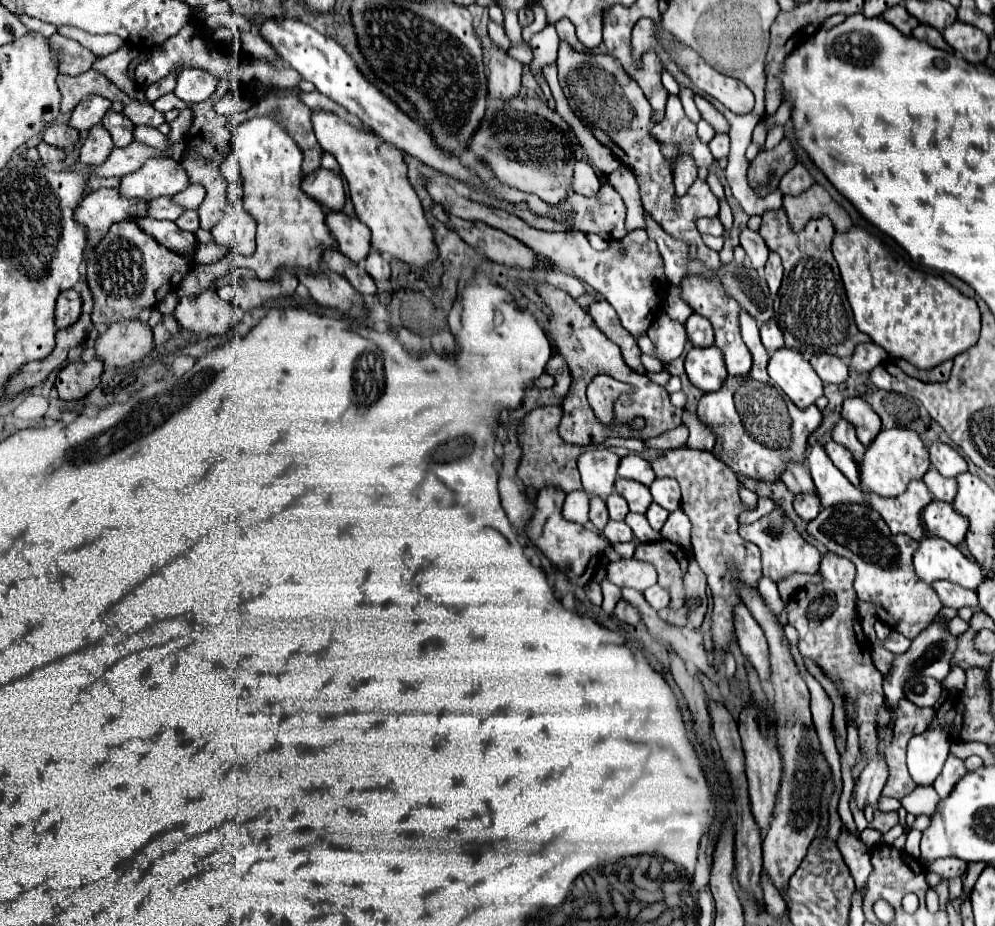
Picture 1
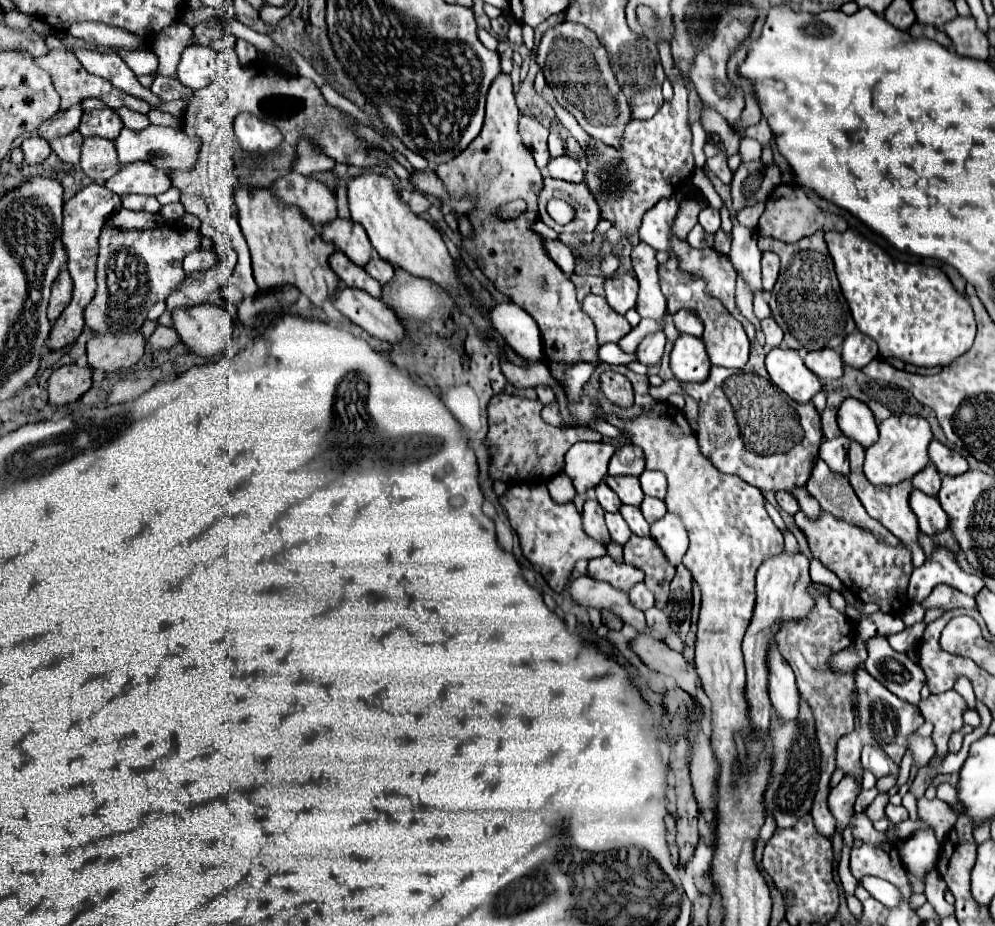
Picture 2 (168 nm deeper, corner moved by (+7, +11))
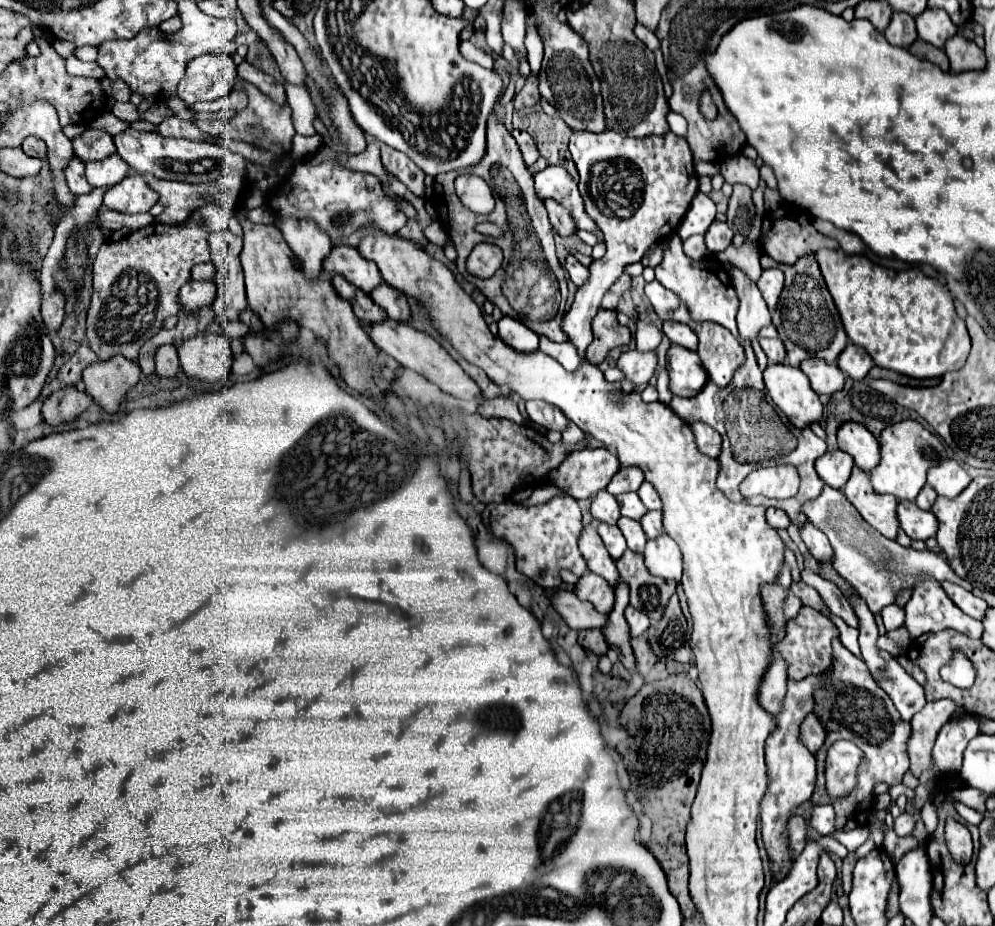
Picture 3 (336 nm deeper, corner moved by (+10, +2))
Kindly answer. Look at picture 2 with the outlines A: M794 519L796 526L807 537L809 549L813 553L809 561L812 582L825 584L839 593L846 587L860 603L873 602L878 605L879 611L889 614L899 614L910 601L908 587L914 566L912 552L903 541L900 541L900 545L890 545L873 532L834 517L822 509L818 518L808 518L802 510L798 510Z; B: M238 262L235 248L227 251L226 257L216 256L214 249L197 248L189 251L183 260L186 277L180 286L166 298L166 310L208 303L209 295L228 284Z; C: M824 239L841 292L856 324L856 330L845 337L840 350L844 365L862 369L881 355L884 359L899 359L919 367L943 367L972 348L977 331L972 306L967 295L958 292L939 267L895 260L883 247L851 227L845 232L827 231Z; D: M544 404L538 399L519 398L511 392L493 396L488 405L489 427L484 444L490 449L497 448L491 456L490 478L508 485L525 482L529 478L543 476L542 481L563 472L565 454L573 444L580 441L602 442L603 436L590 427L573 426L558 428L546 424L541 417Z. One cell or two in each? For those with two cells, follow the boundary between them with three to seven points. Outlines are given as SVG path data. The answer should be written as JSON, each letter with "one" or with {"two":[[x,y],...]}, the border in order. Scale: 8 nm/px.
{"A":{"two":[[813,557],[816,557],[829,568],[844,586]]},"B":{"two":[[218,258],[209,267],[186,275]]},"C":{"two":[[856,329],[868,335],[876,343],[879,354]]},"D":"one"}

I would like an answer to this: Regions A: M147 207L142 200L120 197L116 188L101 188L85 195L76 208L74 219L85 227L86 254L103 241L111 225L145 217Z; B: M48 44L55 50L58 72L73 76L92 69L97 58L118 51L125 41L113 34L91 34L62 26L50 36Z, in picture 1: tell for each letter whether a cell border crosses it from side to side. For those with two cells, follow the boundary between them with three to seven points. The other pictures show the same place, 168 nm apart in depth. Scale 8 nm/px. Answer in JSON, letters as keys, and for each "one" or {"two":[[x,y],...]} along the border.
{"A":"one","B":{"two":[[57,32],[72,38],[97,57]]}}

